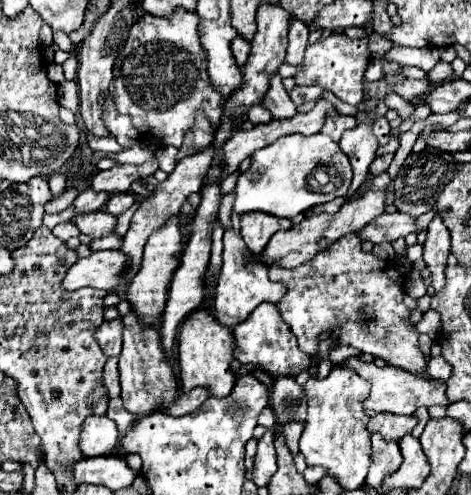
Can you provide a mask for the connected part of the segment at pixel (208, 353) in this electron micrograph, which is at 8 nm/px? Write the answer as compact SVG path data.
M197 309L191 313L177 335L177 359L179 359L179 379L181 379L181 389L183 393L195 389L195 387L205 387L213 397L223 397L229 395L233 385L235 385L235 373L231 371L231 361L233 361L233 335L231 329L217 323L217 319L207 311L207 309Z

